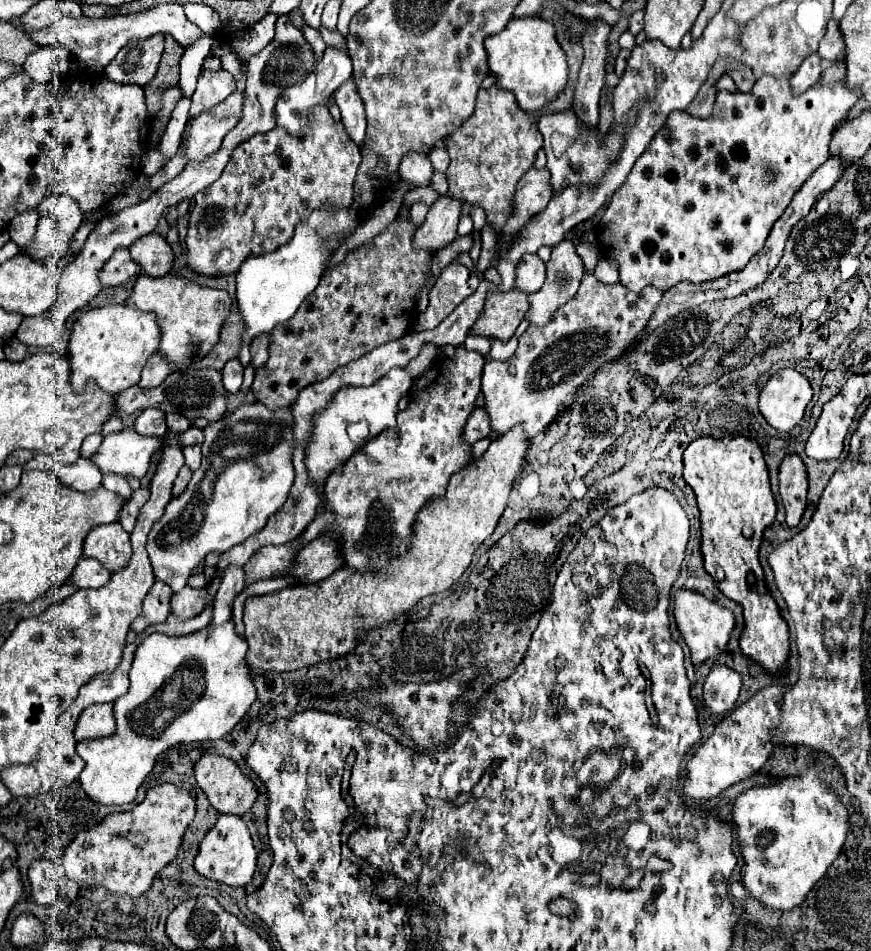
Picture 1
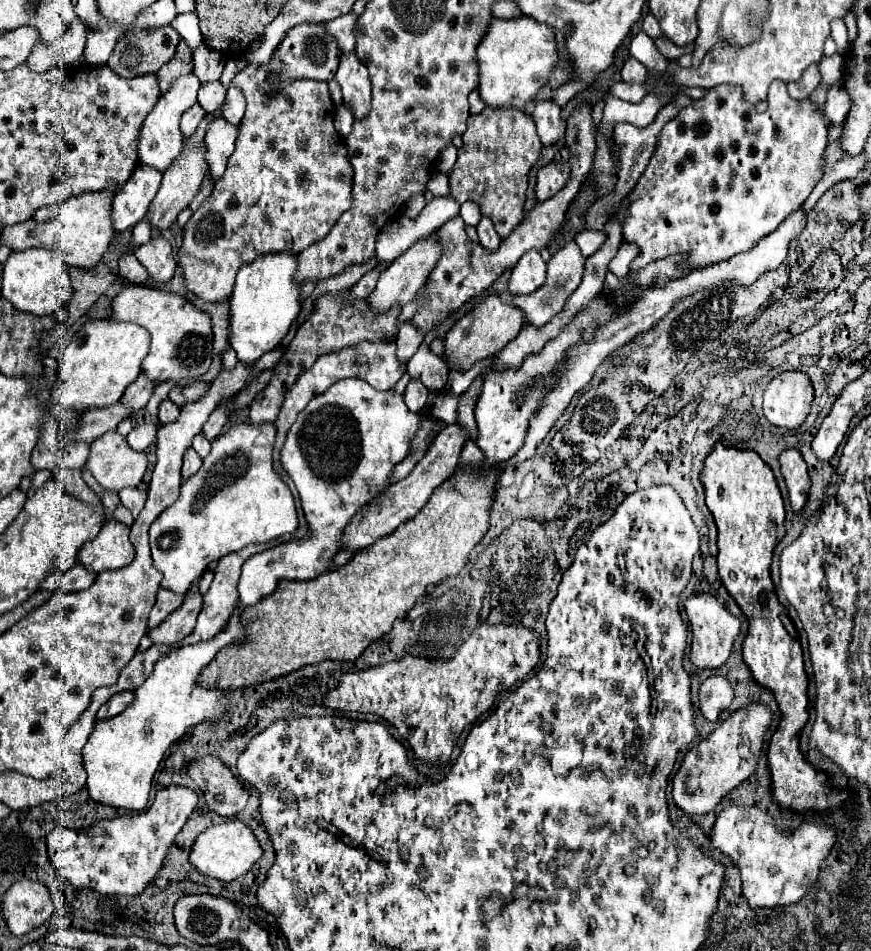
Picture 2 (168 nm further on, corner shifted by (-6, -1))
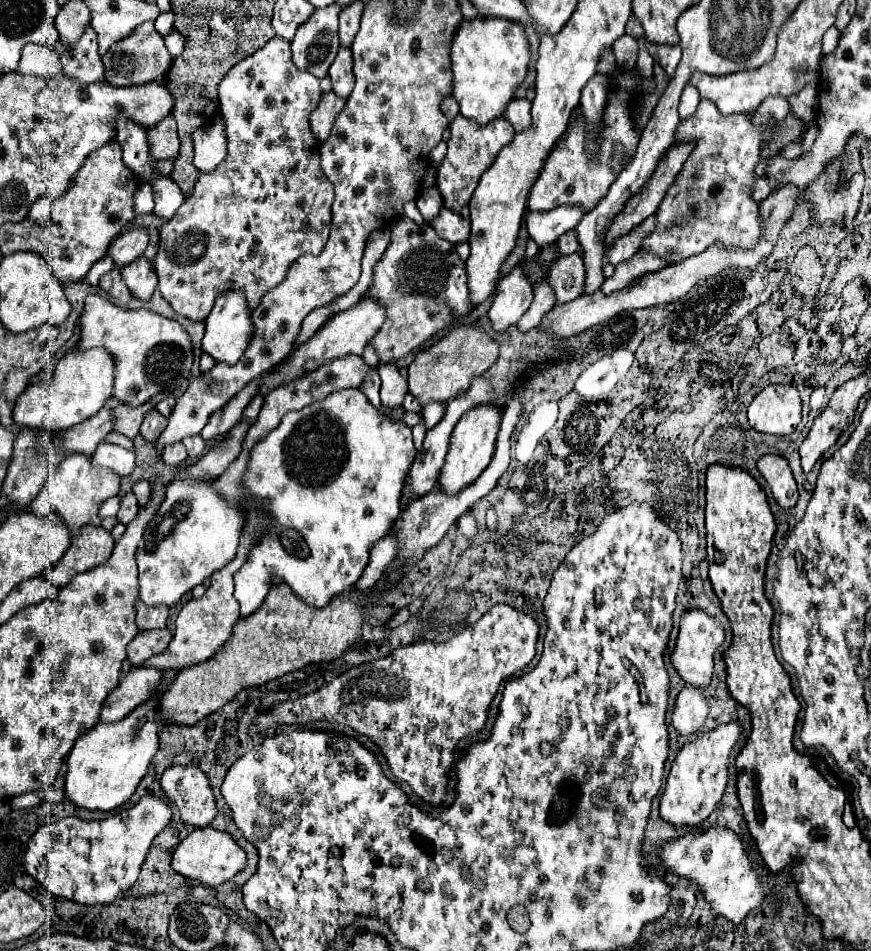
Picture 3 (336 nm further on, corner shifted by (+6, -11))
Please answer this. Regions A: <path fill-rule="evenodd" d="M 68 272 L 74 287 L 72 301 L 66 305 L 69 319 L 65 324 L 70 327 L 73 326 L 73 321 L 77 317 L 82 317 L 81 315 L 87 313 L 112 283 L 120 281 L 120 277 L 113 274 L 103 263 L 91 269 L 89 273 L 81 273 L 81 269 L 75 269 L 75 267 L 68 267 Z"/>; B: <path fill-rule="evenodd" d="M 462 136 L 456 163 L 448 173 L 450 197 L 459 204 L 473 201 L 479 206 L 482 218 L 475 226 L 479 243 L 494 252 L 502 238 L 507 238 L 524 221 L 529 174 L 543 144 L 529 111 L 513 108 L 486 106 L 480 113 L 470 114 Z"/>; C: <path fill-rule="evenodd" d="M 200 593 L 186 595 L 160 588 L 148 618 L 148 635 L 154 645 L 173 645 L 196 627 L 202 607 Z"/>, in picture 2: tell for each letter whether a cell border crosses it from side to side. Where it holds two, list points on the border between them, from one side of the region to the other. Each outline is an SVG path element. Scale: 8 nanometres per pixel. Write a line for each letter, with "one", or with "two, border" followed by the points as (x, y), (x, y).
A: one
B: two, border (482, 215), (484, 214), (491, 221), (494, 230), (501, 238)
C: two, border (185, 595), (181, 604), (175, 610), (156, 626), (148, 630)

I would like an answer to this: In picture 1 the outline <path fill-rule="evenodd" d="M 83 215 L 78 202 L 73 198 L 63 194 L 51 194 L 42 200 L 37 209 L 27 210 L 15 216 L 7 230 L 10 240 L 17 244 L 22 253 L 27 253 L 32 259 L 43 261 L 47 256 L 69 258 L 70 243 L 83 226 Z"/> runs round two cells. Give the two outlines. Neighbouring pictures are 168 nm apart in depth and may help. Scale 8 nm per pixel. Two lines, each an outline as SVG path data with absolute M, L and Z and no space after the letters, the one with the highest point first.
M63 194L46 196L36 209L35 239L27 249L32 259L43 261L47 256L69 258L70 243L83 226L83 213L73 198Z
M36 209L21 212L11 220L7 227L10 240L13 240L22 253L27 253L28 247L32 244L36 234L36 222L38 213Z

